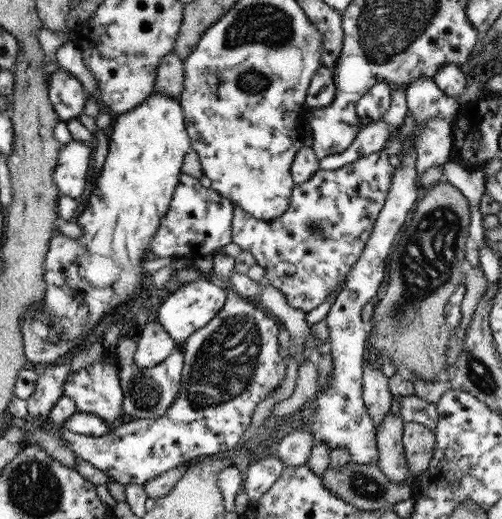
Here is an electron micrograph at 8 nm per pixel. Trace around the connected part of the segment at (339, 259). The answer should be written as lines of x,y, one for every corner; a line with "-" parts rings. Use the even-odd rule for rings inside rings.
380,150
359,157
340,169
318,169
308,181
295,184
288,209
274,220
258,220
238,204
234,206
231,225
232,241
243,251
250,252
256,263
264,267
264,280
283,292
283,295
287,297
287,306
305,313
312,311
324,303
331,293
347,279
352,266
363,253
378,214
384,207
395,174
395,167
390,164
388,158
385,150
-
279,261
284,263
284,267
288,267
286,273
284,269
280,269
282,275
274,273
274,266

